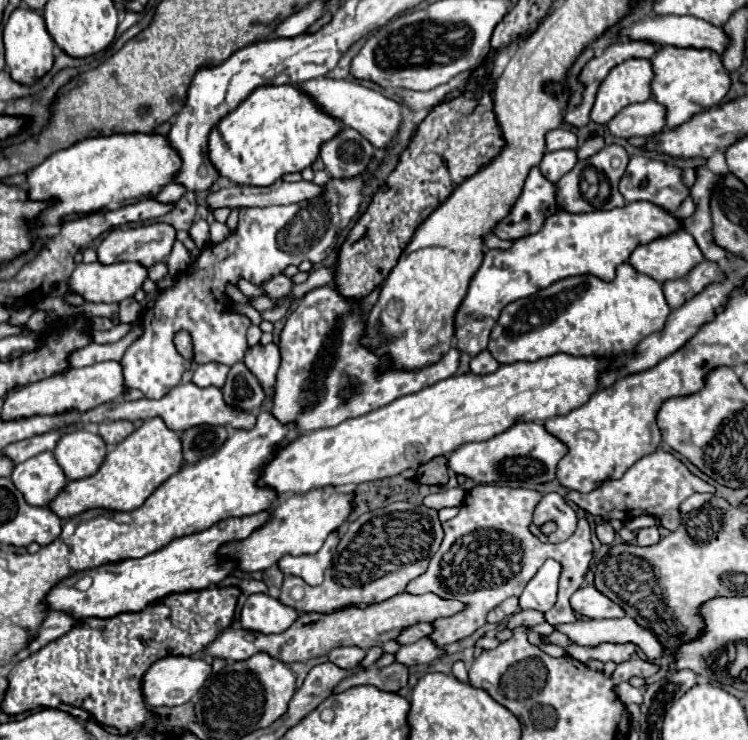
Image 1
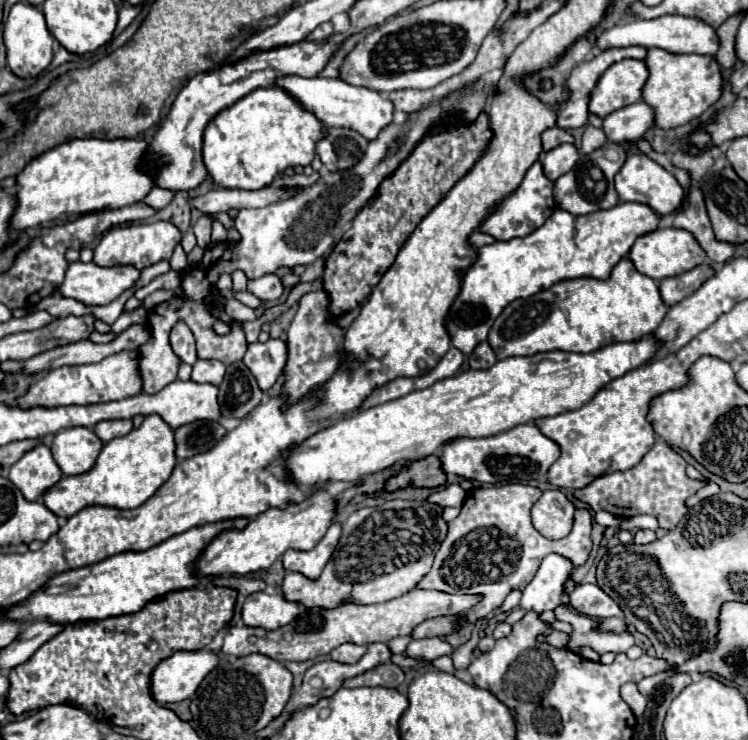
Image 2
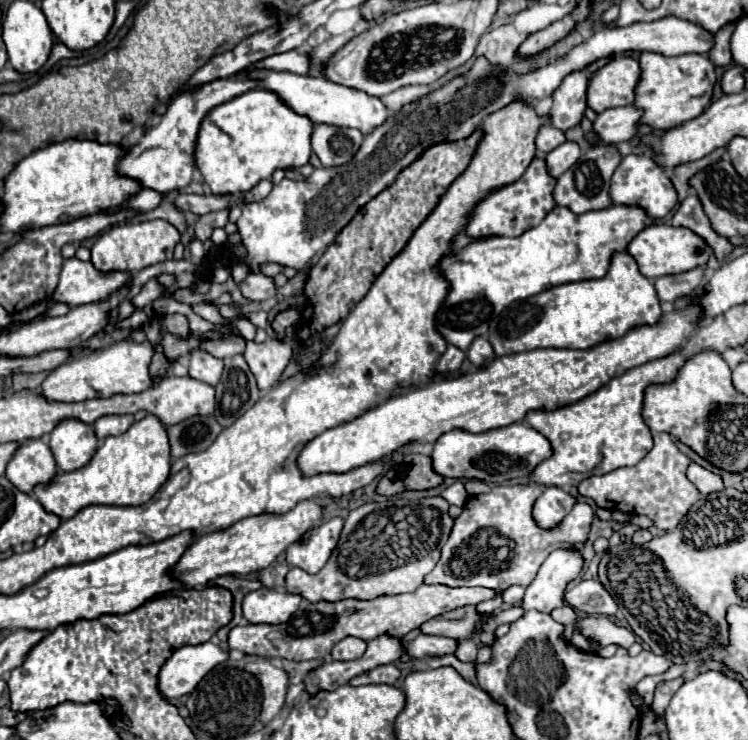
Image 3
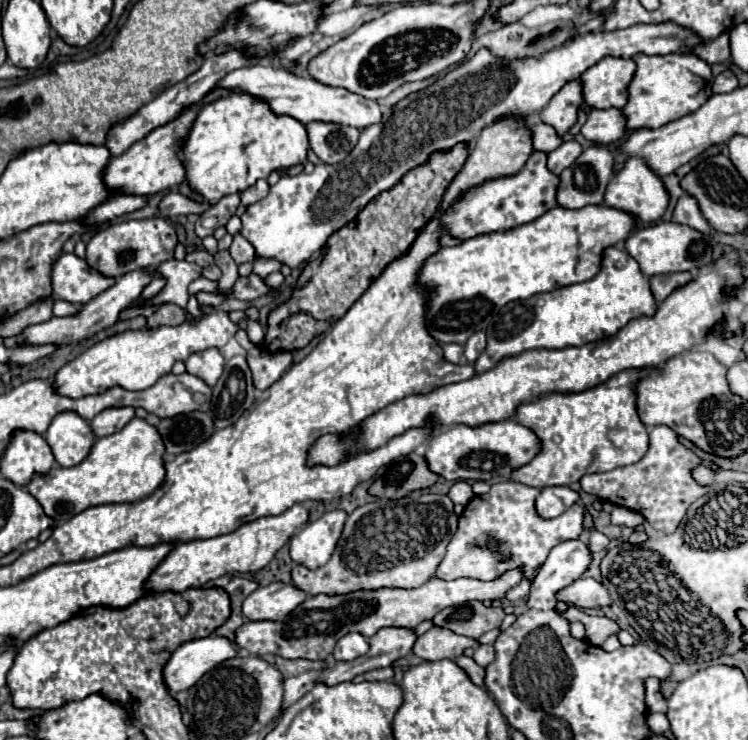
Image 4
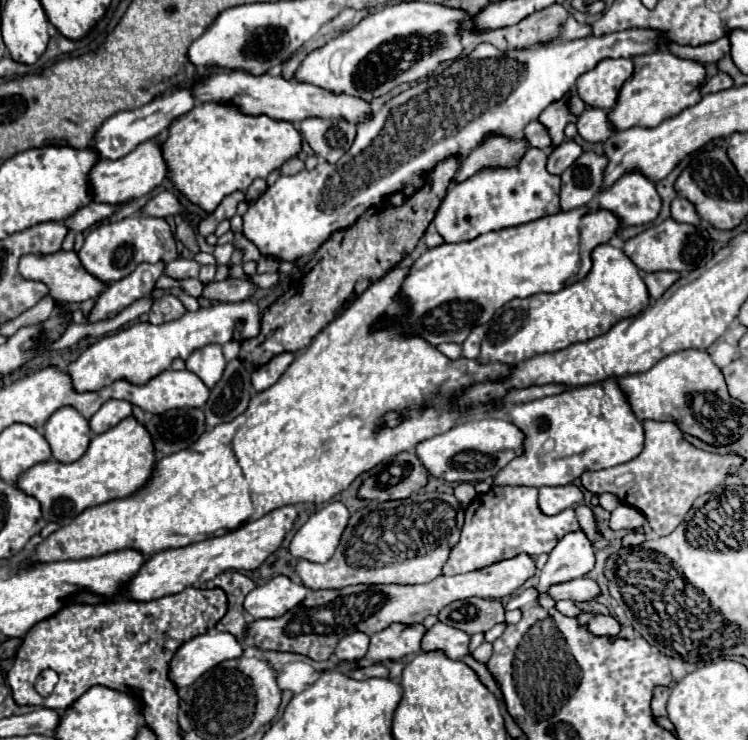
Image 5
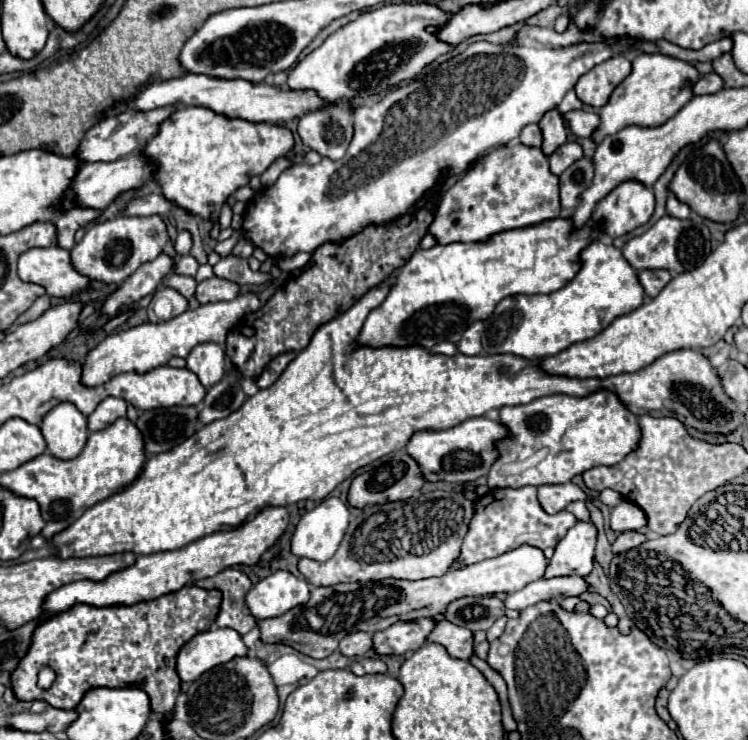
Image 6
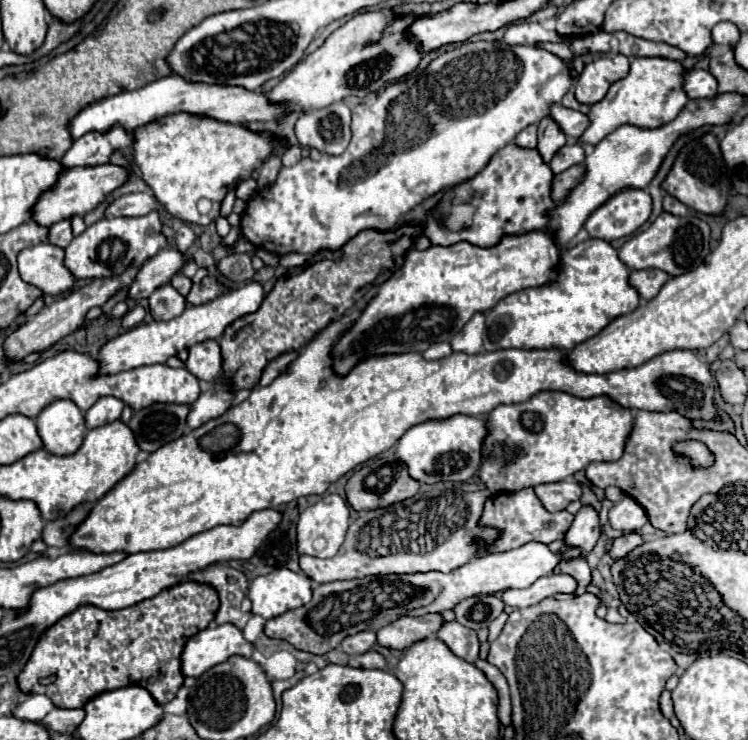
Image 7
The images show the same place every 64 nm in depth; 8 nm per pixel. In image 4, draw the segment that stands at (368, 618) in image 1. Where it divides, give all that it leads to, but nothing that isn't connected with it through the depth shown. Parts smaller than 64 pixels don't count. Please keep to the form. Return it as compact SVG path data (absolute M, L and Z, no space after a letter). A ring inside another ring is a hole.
M512 568L510 572L504 572L496 580L484 582L484 580L440 580L432 578L426 584L418 588L378 588L378 590L358 590L338 596L308 596L286 620L272 622L272 620L260 620L260 622L248 622L242 624L236 630L236 644L240 648L248 648L250 654L262 656L262 654L274 654L282 658L308 658L308 660L326 660L334 644L350 634L360 632L362 636L370 638L380 628L386 626L402 626L402 628L416 628L420 622L434 618L440 610L448 606L458 606L470 600L502 600L510 588L520 584L524 580L520 568Z

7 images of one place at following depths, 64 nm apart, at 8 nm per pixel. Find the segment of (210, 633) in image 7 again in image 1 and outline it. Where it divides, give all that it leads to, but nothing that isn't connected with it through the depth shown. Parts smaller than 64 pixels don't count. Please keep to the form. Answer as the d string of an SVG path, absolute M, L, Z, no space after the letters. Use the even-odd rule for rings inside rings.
M166 656L150 666L144 676L144 698L152 708L158 706L180 706L186 704L204 684L208 674L212 672L212 664L202 656Z

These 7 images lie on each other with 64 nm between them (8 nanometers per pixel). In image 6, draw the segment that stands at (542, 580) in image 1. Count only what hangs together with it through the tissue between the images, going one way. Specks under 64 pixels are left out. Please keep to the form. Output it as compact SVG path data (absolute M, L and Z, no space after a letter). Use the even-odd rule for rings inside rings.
M578 520L558 542L544 578L554 578L554 576L586 578L594 566L596 538L598 538L596 526L590 520L588 522Z

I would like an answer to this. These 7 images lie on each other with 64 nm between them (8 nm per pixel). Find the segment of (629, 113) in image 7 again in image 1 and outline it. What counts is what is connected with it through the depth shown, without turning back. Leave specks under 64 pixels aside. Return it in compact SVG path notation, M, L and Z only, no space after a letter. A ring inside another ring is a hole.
M664 46L656 50L650 62L654 70L654 78L650 84L652 98L666 108L666 128L678 128L694 114L698 114L700 106L718 106L730 88L730 78L726 68L722 66L722 58L710 50Z

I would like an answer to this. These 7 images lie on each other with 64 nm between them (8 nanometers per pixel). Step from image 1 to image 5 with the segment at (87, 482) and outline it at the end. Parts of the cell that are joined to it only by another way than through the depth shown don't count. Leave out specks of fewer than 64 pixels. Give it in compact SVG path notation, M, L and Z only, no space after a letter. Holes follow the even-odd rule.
M128 416L114 428L94 436L80 460L70 464L62 464L58 460L38 462L18 476L16 486L40 502L46 522L64 526L90 506L98 506L114 498L126 498L140 490L152 474L154 462L156 456L150 434L136 418Z

